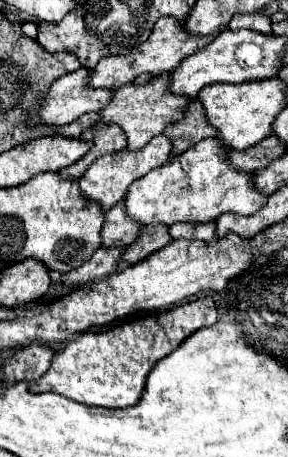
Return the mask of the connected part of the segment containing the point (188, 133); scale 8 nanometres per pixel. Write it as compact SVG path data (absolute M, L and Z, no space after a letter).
M192 101L184 111L184 119L166 127L164 135L172 141L172 155L180 155L206 137L218 137L218 129L206 123L206 111L200 101Z

